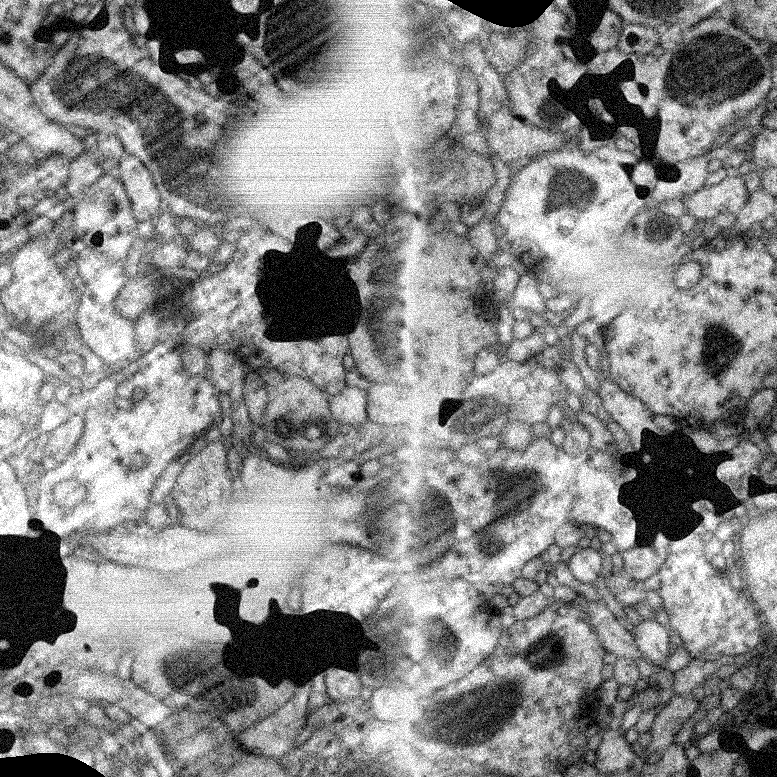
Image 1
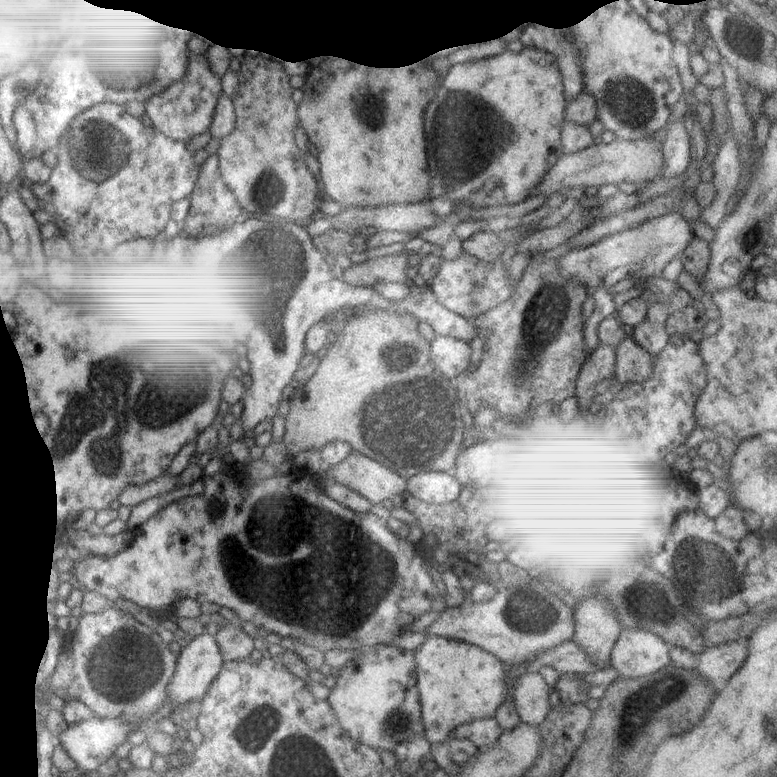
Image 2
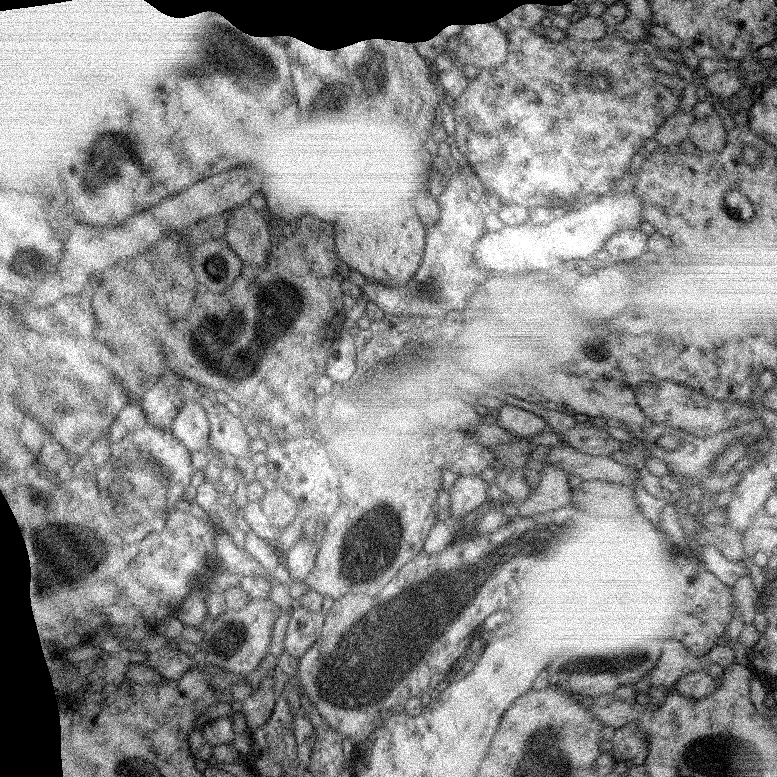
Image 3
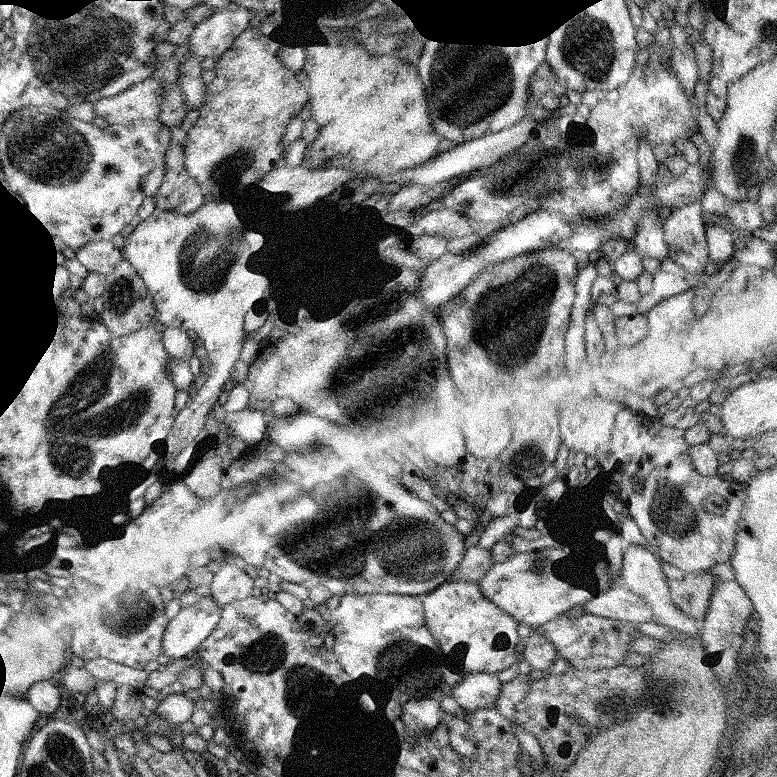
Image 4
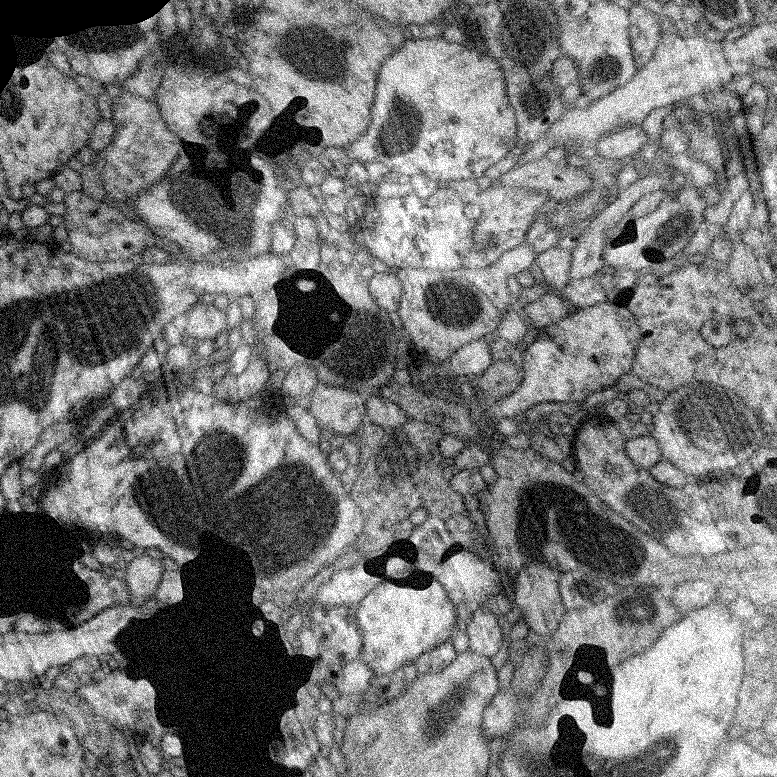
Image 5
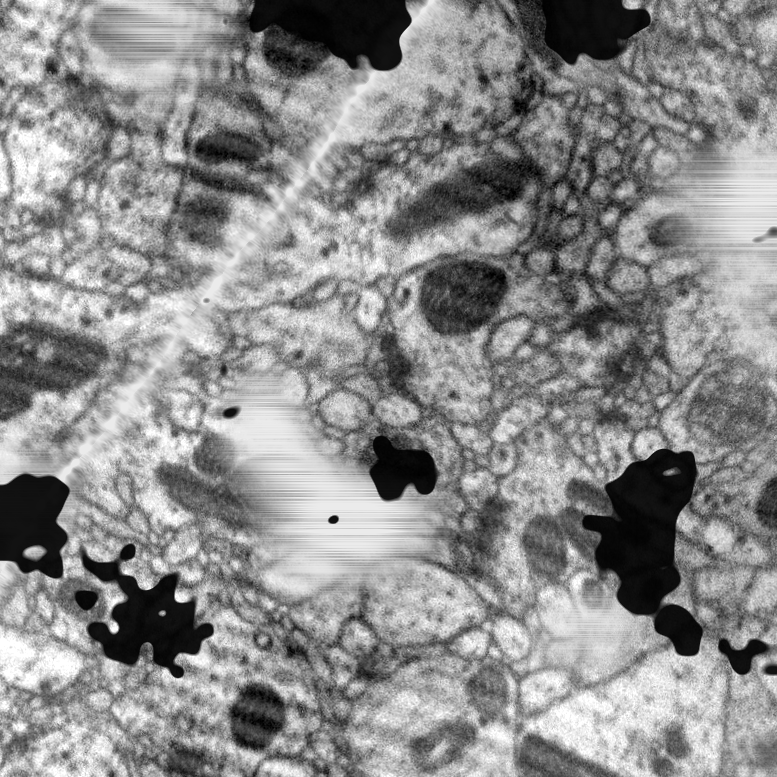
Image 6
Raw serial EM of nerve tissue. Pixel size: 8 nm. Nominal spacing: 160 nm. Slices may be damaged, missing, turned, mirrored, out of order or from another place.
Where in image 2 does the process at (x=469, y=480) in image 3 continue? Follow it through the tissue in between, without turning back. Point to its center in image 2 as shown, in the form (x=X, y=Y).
(x=451, y=356)

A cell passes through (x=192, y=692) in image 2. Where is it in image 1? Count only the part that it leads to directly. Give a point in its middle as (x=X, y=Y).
(x=652, y=639)

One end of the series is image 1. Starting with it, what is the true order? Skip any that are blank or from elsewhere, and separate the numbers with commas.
1, 4, 2, 5, 6, 3

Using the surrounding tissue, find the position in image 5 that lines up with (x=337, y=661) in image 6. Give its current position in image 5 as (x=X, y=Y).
(x=329, y=685)

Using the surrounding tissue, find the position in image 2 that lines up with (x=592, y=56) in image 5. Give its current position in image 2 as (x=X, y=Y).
(x=633, y=87)

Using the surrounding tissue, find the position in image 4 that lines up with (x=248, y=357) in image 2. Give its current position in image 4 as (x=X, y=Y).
(x=206, y=342)

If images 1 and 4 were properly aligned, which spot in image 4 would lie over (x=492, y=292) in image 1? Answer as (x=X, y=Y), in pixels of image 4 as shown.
(x=261, y=331)

